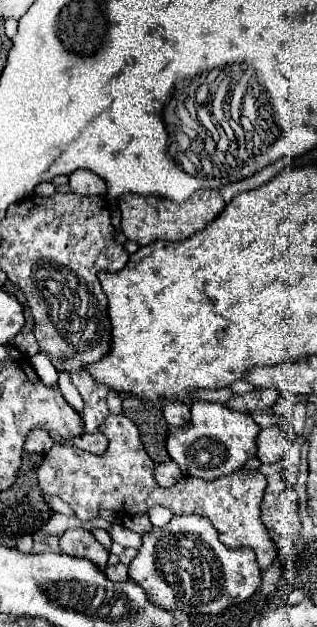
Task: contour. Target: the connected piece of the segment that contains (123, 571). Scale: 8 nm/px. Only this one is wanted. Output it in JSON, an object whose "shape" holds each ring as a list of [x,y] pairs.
{"shape":[[[119,563],[119,565],[107,565],[103,573],[111,581],[127,581],[127,567],[123,563]]]}

